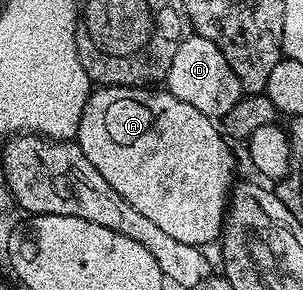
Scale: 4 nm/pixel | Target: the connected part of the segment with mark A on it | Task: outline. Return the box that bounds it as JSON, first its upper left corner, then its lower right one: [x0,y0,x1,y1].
[76,85,236,247]

